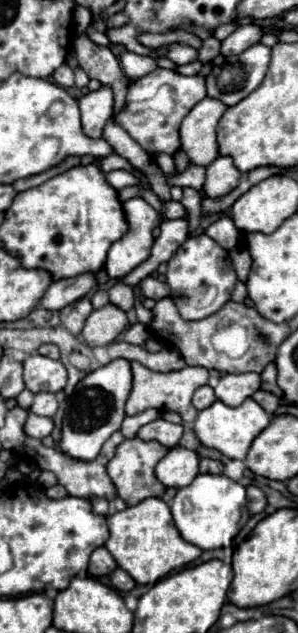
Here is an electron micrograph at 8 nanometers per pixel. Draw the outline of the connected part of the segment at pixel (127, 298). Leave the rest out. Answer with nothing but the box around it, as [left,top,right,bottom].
[109,280,135,310]

